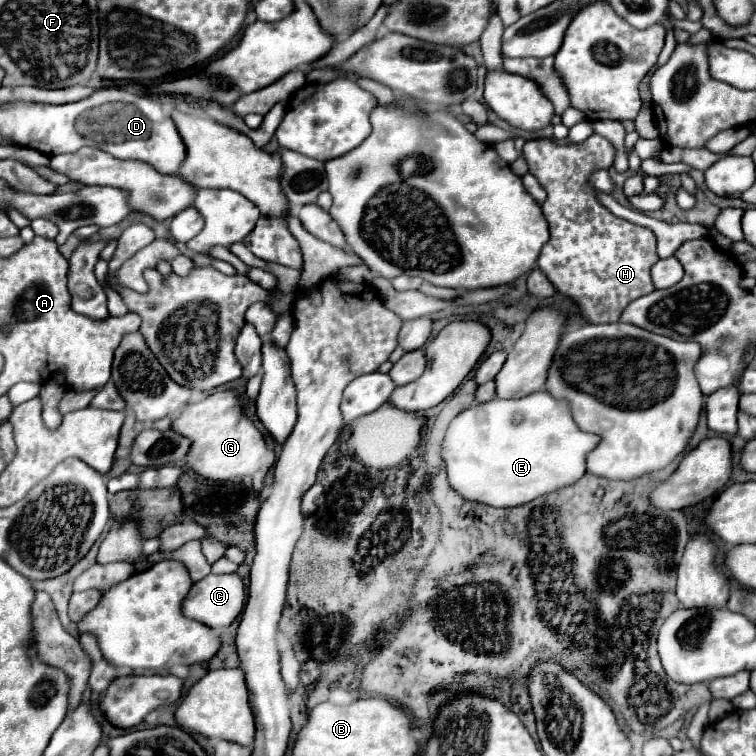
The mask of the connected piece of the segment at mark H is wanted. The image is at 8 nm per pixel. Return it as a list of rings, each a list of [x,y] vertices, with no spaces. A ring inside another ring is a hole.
[[[599,134],[571,146],[529,140],[525,142],[523,156],[529,164],[529,174],[547,190],[543,214],[549,220],[550,239],[539,254],[539,268],[547,272],[561,294],[579,304],[585,320],[593,324],[617,322],[629,302],[653,290],[649,270],[659,256],[653,230],[611,214],[597,200],[597,190],[589,186],[589,176],[595,170],[613,164],[613,146]]]

